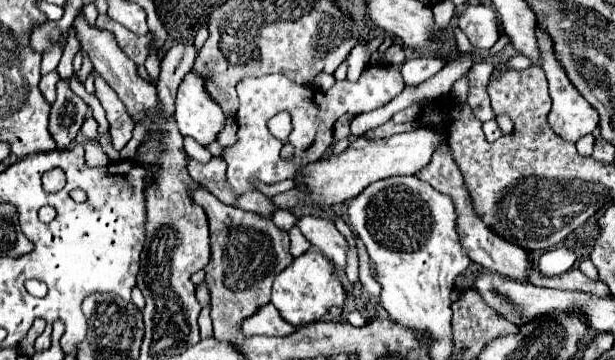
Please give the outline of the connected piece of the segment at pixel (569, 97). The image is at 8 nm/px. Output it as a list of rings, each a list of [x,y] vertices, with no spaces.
[[[536,27],[536,37],[538,37],[538,43],[540,43],[540,51],[542,51],[542,69],[546,73],[546,79],[548,79],[548,85],[550,85],[550,97],[552,97],[552,111],[548,115],[548,123],[550,127],[566,141],[572,141],[576,143],[578,139],[582,139],[584,135],[588,133],[594,133],[594,129],[598,127],[598,115],[594,111],[594,107],[588,107],[588,103],[584,103],[584,97],[574,89],[574,85],[568,81],[564,69],[558,65],[558,61],[554,59],[554,53],[552,53],[552,41],[546,33],[542,33],[538,27]]]

